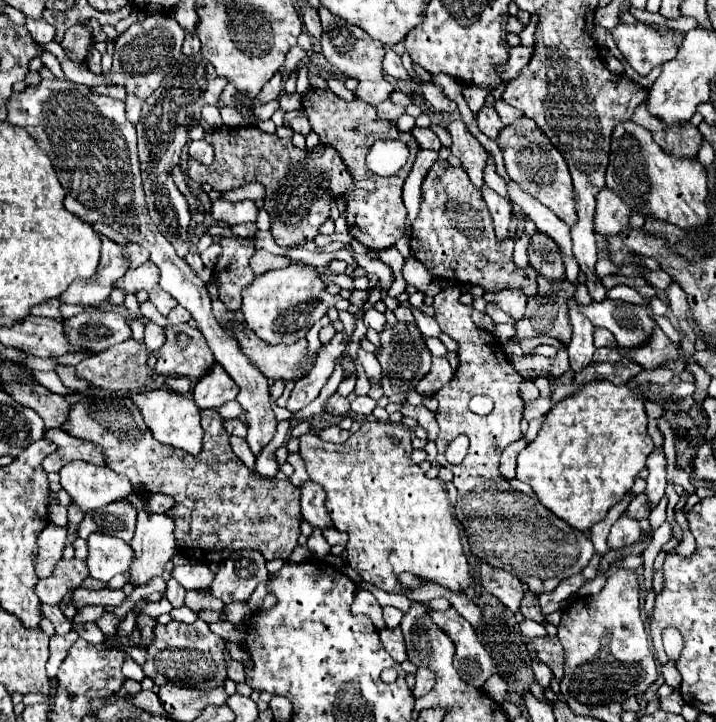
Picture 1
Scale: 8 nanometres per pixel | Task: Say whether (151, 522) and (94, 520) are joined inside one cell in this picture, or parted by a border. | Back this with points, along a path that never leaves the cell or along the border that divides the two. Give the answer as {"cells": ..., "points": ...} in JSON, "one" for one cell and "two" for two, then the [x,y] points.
{"cells":"two","points":[[131,544],[131,541],[133,540],[136,531],[138,510]]}

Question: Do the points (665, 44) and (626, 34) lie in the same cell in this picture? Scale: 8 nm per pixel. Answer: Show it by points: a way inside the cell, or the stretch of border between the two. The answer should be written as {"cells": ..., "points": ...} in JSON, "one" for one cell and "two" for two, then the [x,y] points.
{"cells":"one","points":[[646,38]]}

